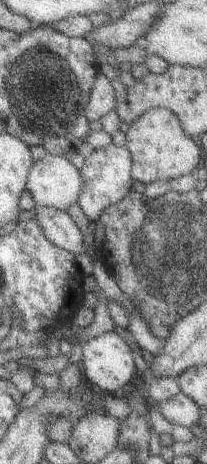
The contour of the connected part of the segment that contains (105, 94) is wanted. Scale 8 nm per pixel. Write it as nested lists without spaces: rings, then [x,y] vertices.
[[[98,71],[90,87],[88,101],[84,105],[84,117],[89,122],[96,121],[114,108],[114,105],[115,99],[110,81],[106,75]]]

